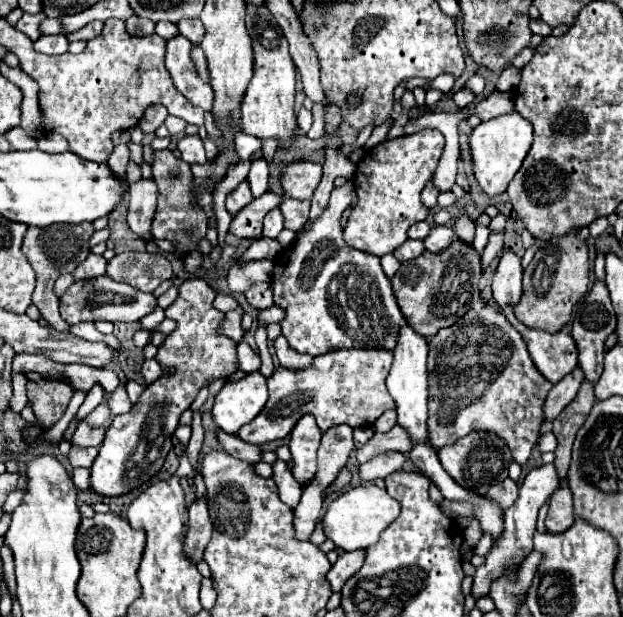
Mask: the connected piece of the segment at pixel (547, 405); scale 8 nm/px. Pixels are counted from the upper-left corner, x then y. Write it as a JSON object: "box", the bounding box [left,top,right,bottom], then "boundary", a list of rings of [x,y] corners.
{"box":[544,367,584,421],"boundary":[[[576,367],[572,373],[568,373],[560,383],[556,383],[552,387],[552,391],[548,393],[546,401],[544,401],[544,421],[552,421],[554,417],[560,415],[560,411],[576,397],[578,387],[584,379],[584,373],[580,367]]]}

